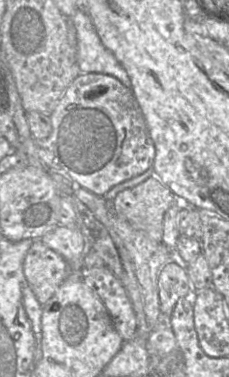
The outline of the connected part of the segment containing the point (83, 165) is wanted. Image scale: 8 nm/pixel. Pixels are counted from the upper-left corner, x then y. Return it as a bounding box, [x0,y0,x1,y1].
[21,73,155,196]

